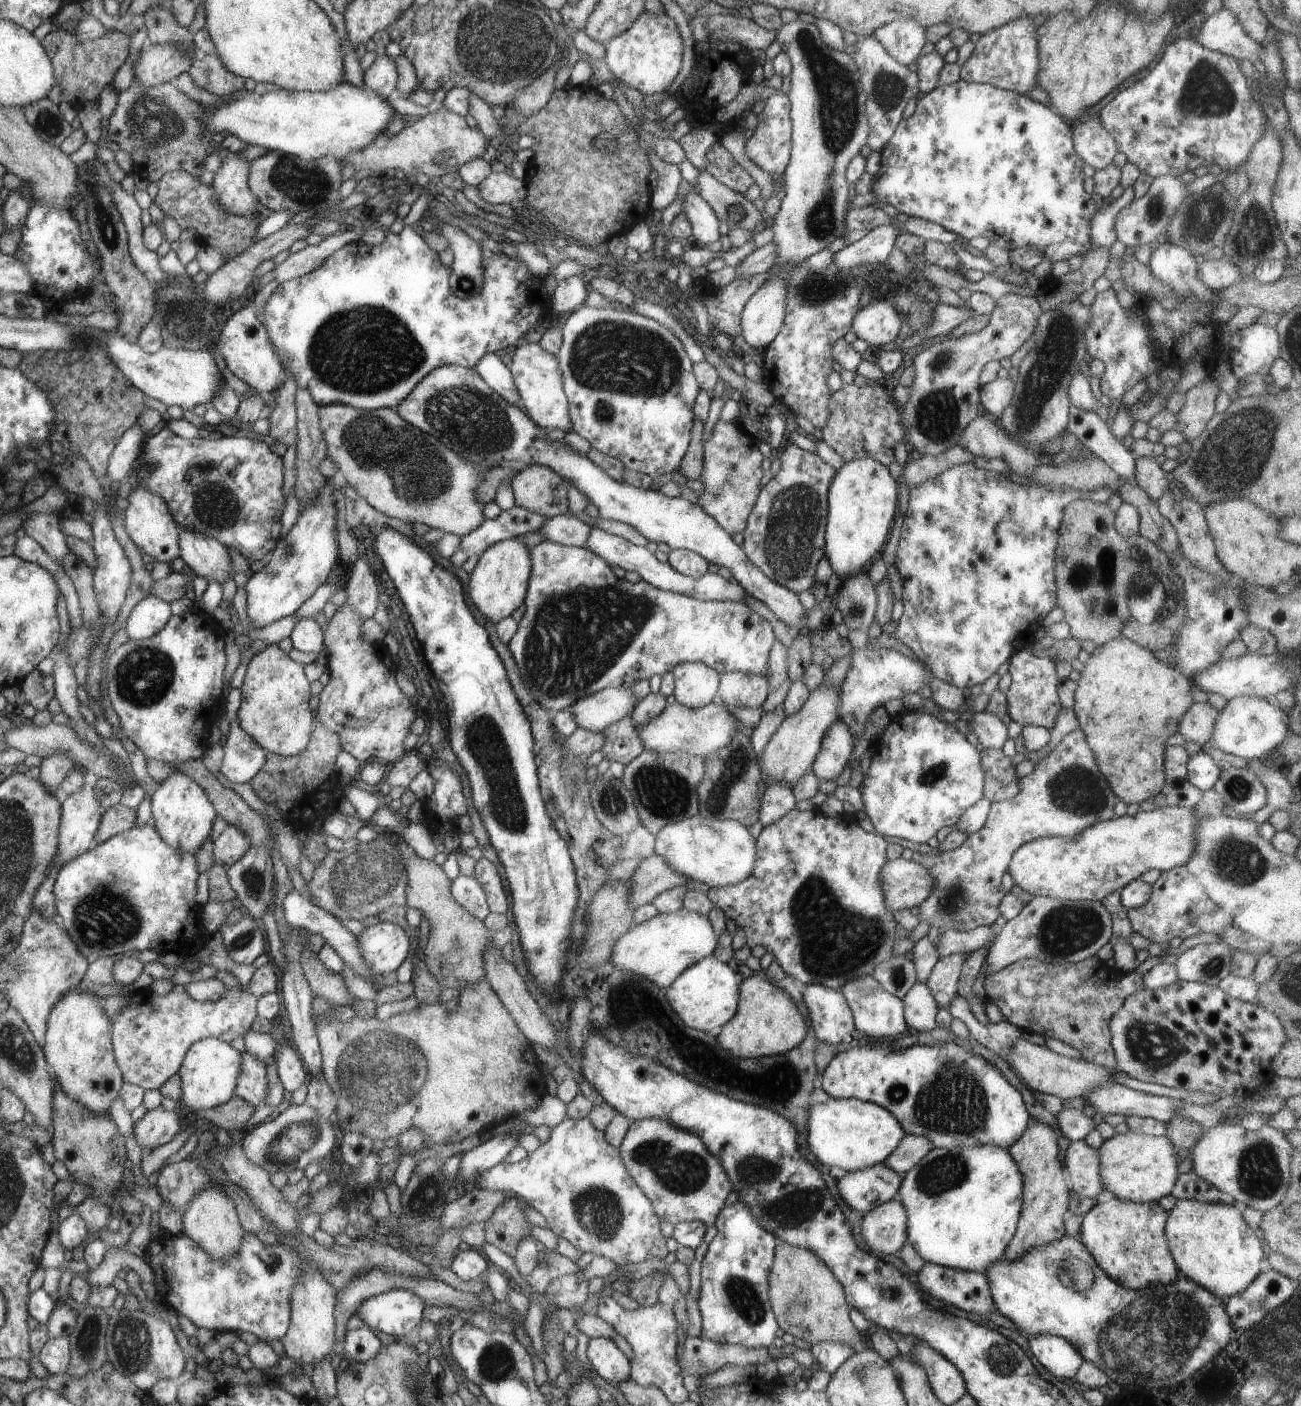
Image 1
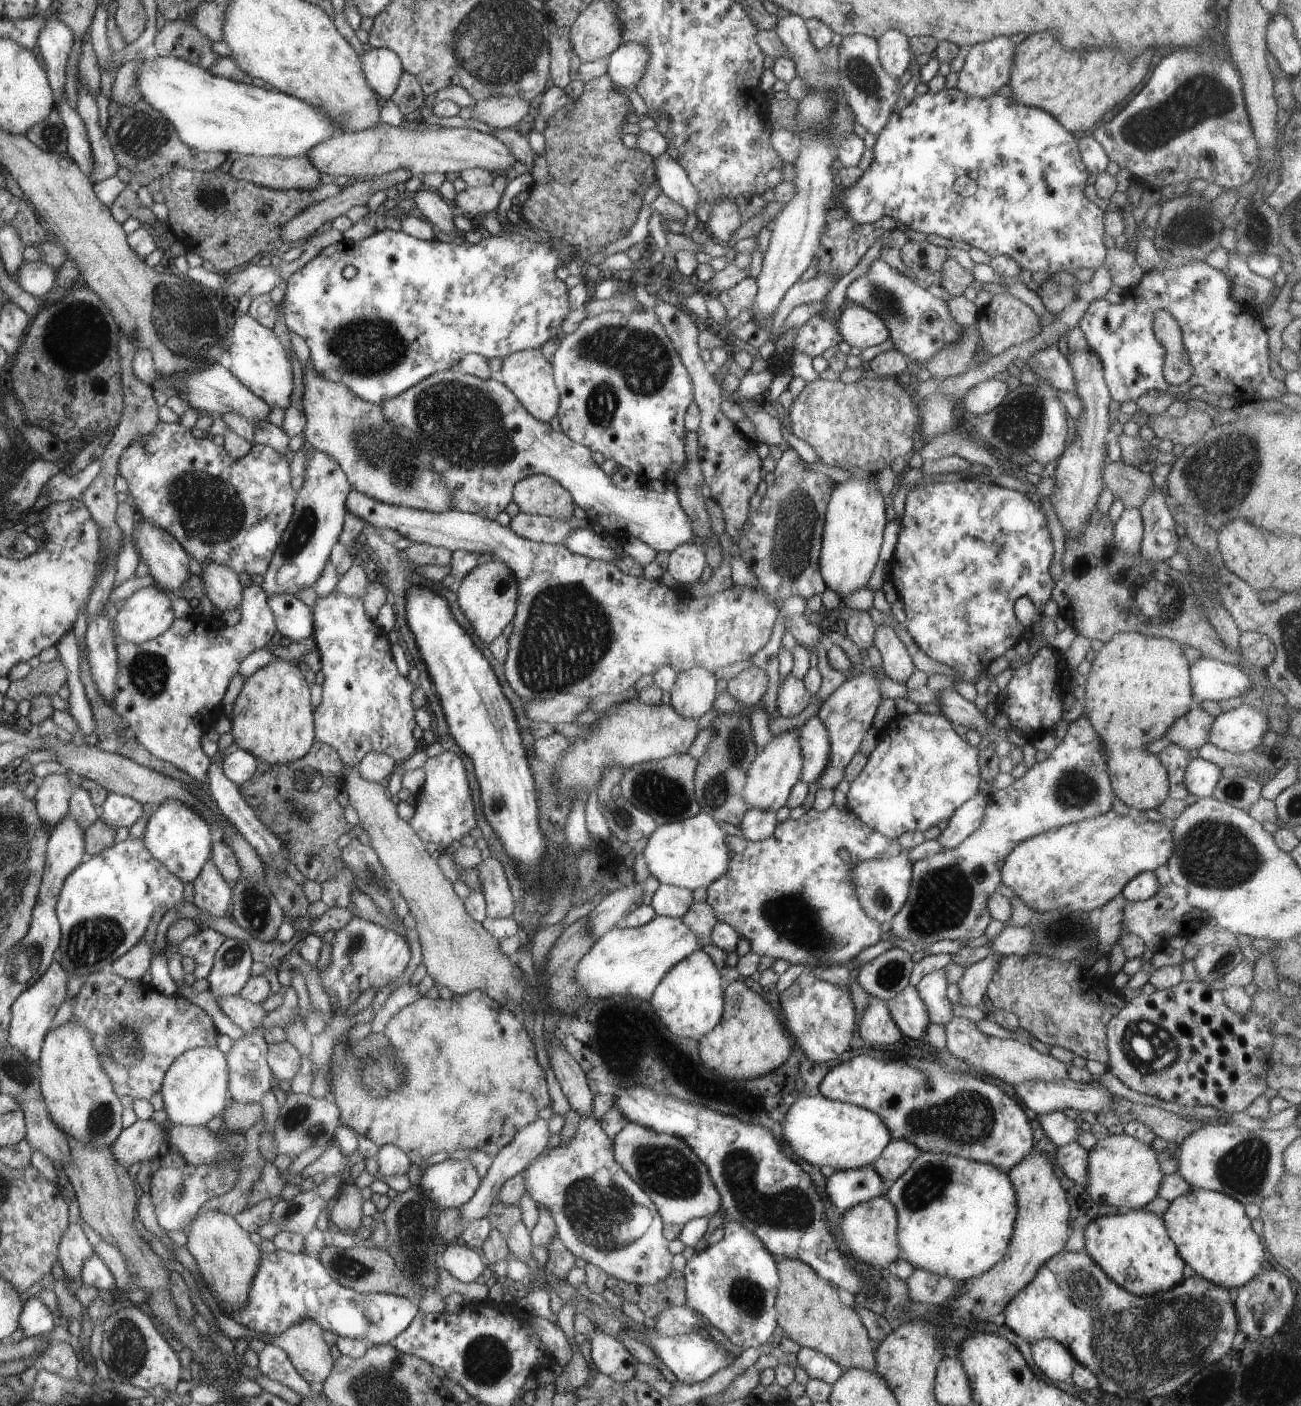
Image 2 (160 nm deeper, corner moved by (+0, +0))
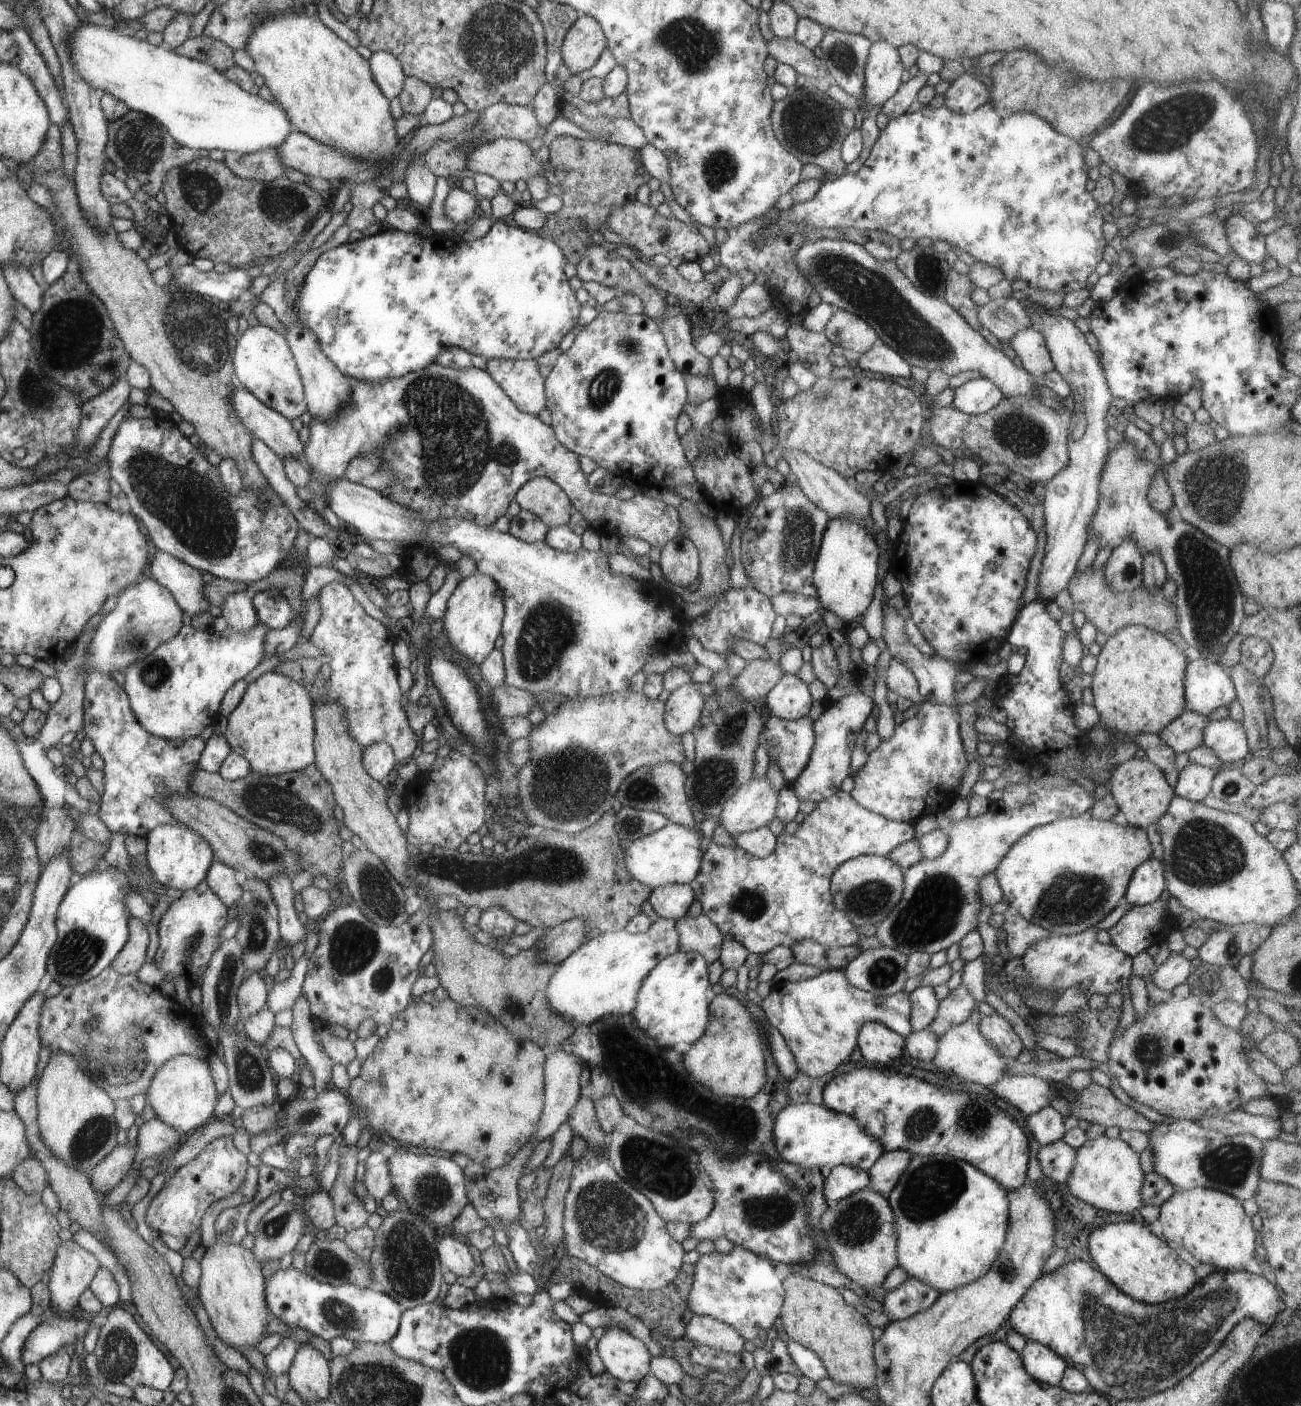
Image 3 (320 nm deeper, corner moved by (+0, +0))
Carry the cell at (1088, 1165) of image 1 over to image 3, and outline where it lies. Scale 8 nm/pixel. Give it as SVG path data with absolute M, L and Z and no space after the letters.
M1062 1139L1037 1150L1038 1164L1044 1176L1058 1184L1066 1184L1075 1166L1077 1150Z

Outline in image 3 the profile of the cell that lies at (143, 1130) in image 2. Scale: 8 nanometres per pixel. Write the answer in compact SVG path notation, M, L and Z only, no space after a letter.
M128 1144L117 1146L104 1161L89 1174L93 1189L102 1198L107 1195L124 1177L131 1172L135 1148Z

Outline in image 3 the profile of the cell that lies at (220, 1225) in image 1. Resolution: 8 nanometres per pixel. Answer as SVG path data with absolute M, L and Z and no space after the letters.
M214 1235L210 1236L207 1242L201 1244L198 1256L200 1258L201 1279L197 1286L197 1294L217 1337L227 1346L232 1346L239 1352L239 1349L246 1348L246 1346L256 1346L268 1336L266 1326L274 1318L267 1305L267 1296L264 1296L264 1276L262 1276L261 1264L254 1258L250 1249L244 1248L240 1243L220 1243Z

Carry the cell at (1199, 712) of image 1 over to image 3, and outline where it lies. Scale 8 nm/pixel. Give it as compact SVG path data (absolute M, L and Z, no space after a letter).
M1185 710L1178 718L1167 724L1158 736L1176 754L1189 753L1193 748L1203 744L1203 730L1207 722L1208 718L1204 715Z

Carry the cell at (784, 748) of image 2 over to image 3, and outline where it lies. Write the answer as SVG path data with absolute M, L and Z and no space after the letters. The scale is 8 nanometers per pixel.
M766 775L764 779L754 777L724 803L717 820L735 839L742 833L766 827L775 817L778 799L779 794Z

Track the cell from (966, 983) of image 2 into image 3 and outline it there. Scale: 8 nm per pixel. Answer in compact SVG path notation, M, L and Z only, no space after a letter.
M961 984L939 1002L938 1012L927 1029L938 1038L943 1038L950 1027L966 1022L974 1014L977 1003L972 994Z

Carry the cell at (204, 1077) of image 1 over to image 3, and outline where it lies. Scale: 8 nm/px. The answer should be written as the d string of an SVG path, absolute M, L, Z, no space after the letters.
M178 1055L166 1061L154 1074L145 1096L156 1114L155 1118L165 1122L170 1128L175 1128L182 1135L200 1128L212 1116L218 1100L208 1064L190 1055Z

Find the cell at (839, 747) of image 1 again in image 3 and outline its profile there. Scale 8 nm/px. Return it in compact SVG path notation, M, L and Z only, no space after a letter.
M771 715L764 725L761 738L765 741L766 752L778 764L778 768L782 771L782 776L788 784L798 778L810 758L816 742L813 724L814 722L808 716L803 716L798 720L788 720Z

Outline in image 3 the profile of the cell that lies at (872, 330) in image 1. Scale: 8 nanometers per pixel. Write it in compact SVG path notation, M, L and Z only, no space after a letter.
M839 310L827 322L825 334L834 345L852 348L863 355L879 339L877 332L859 316Z

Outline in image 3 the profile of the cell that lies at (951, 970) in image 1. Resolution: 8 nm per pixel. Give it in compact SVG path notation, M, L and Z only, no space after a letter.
M918 987L909 994L912 1003L910 1024L913 1031L921 1031L934 1020L938 1012L939 1000L932 987Z

